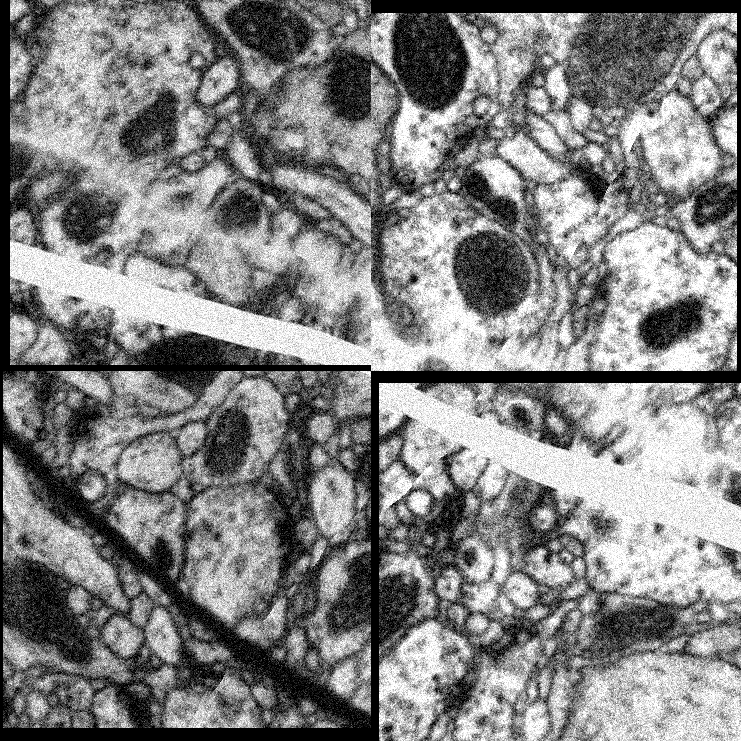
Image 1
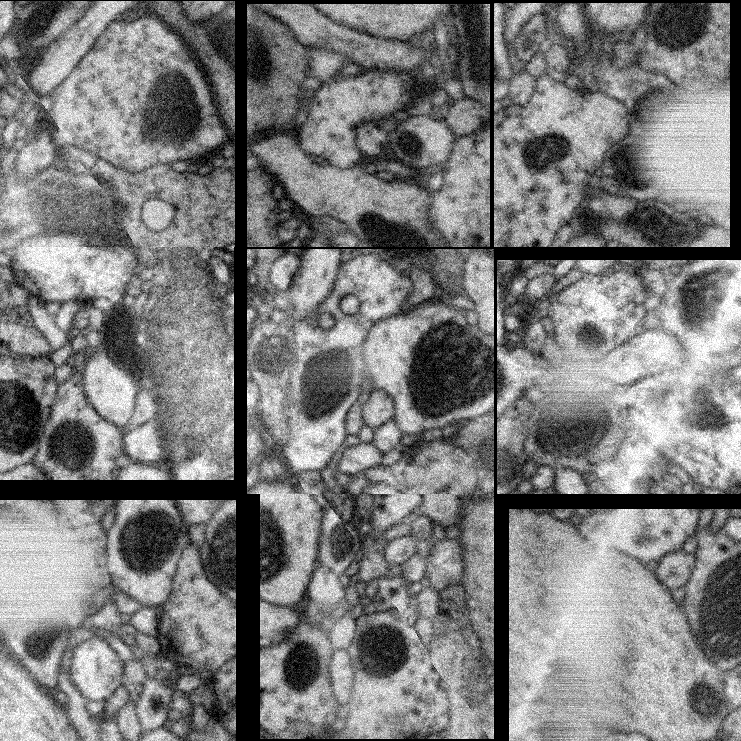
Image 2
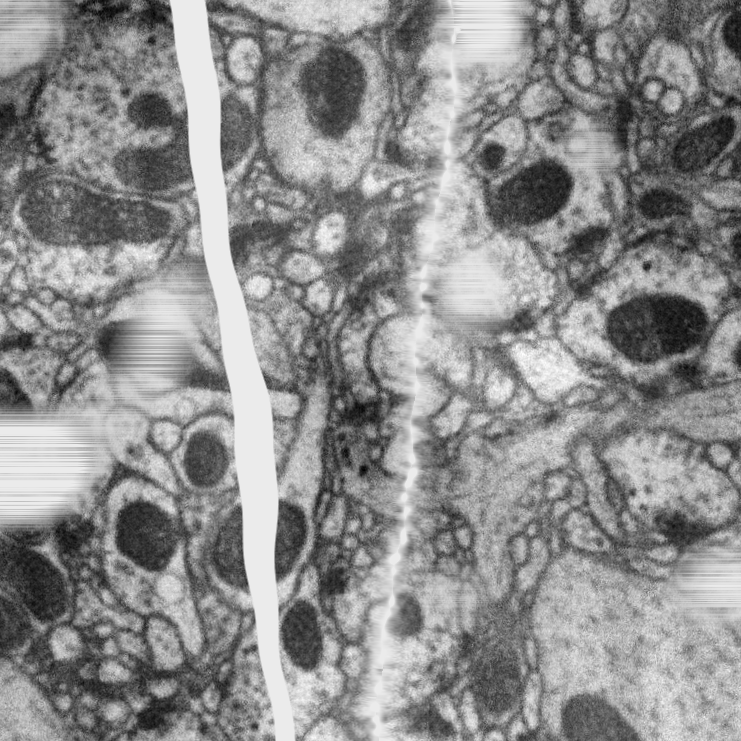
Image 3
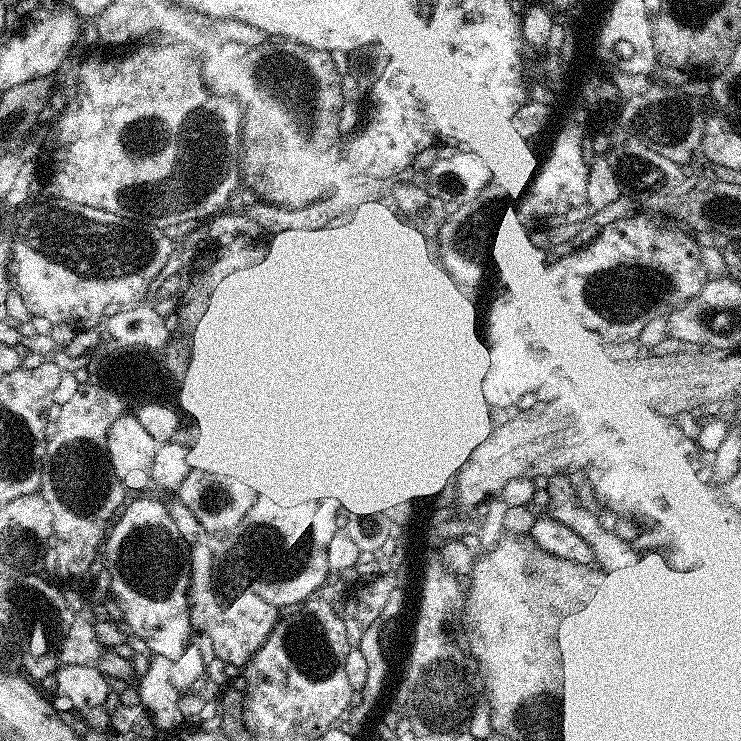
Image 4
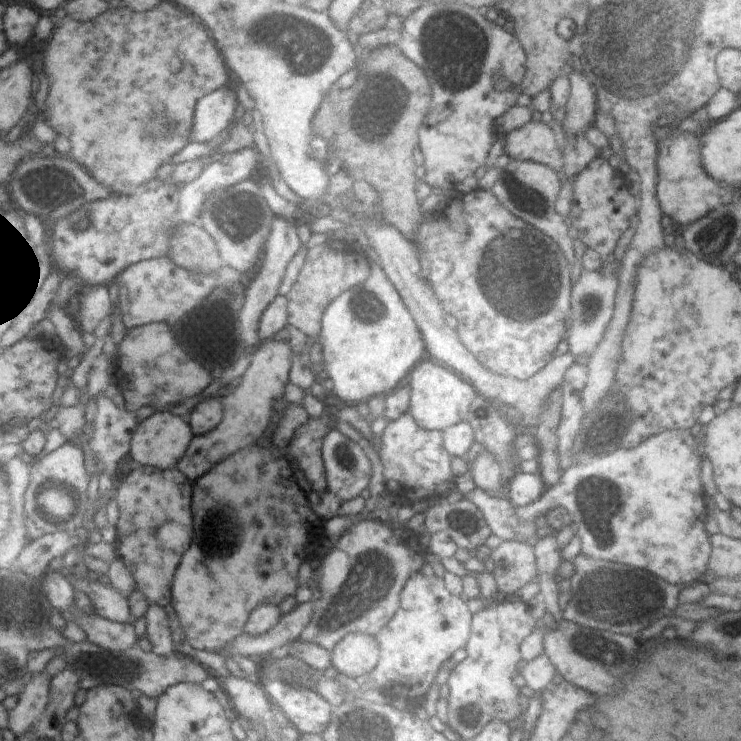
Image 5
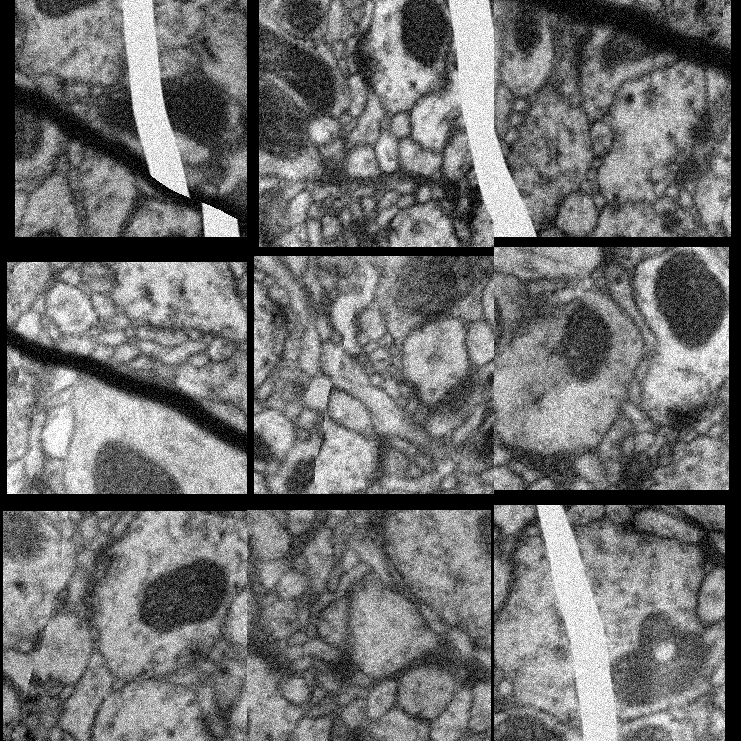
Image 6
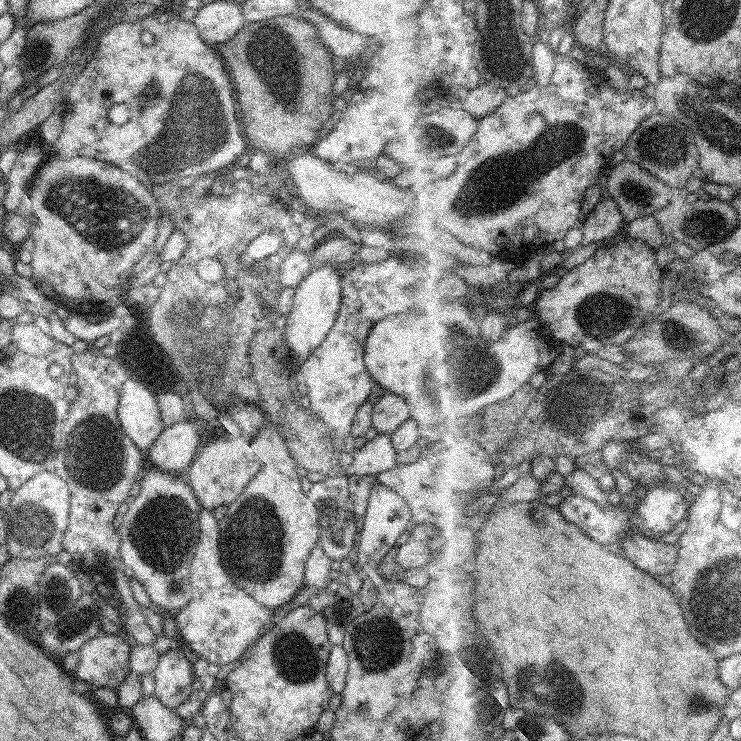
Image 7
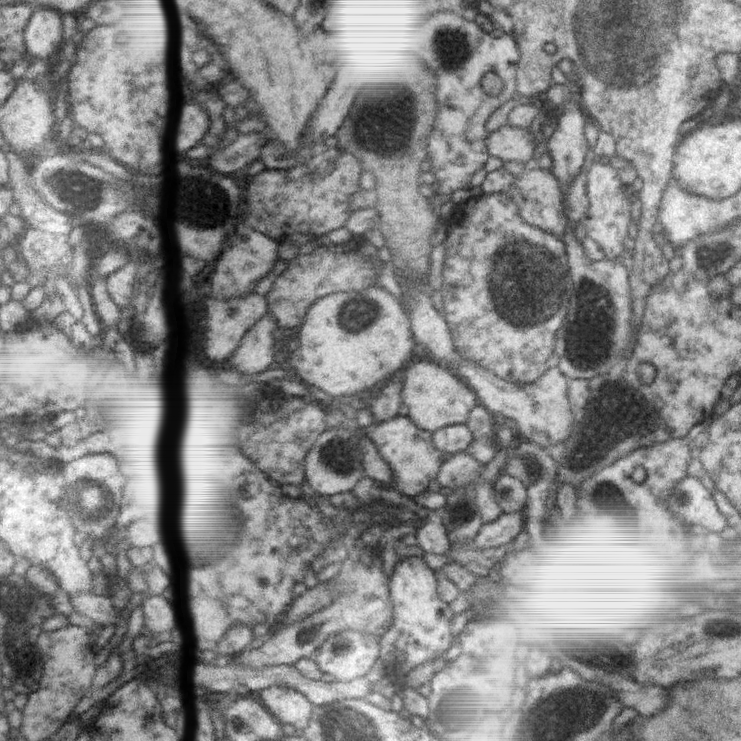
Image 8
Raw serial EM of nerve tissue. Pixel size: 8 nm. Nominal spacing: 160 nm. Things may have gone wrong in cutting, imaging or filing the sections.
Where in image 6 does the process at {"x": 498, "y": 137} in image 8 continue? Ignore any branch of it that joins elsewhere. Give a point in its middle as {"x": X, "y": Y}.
{"x": 345, "y": 409}

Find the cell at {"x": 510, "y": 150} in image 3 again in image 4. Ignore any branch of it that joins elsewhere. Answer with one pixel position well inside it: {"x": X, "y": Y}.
{"x": 458, "y": 180}

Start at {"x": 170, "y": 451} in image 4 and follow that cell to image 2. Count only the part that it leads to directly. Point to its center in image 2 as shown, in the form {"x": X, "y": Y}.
{"x": 145, "y": 443}

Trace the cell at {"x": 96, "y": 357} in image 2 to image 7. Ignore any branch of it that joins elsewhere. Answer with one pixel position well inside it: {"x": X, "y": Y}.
{"x": 139, "y": 412}

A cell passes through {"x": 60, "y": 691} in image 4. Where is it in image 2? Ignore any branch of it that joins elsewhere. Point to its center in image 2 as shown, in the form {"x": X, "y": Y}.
{"x": 97, "y": 672}

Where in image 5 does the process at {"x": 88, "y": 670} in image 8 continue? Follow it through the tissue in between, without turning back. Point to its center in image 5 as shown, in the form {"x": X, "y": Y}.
{"x": 33, "y": 699}

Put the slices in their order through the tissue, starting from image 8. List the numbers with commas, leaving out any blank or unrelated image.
8, 5, 1, 6, 3, 4, 7, 2

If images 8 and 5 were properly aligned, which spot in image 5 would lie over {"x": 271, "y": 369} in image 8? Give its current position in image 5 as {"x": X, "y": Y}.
{"x": 296, "y": 368}

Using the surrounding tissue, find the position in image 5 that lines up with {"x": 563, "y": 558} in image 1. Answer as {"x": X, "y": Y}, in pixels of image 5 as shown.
{"x": 551, "y": 526}

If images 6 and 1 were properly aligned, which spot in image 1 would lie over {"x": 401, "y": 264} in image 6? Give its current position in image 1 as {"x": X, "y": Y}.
{"x": 597, "y": 36}

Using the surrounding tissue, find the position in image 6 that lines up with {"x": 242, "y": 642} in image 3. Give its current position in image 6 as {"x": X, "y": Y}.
{"x": 514, "y": 117}

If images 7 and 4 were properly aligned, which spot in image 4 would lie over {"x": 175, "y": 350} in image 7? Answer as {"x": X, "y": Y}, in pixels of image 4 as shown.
{"x": 174, "y": 389}

